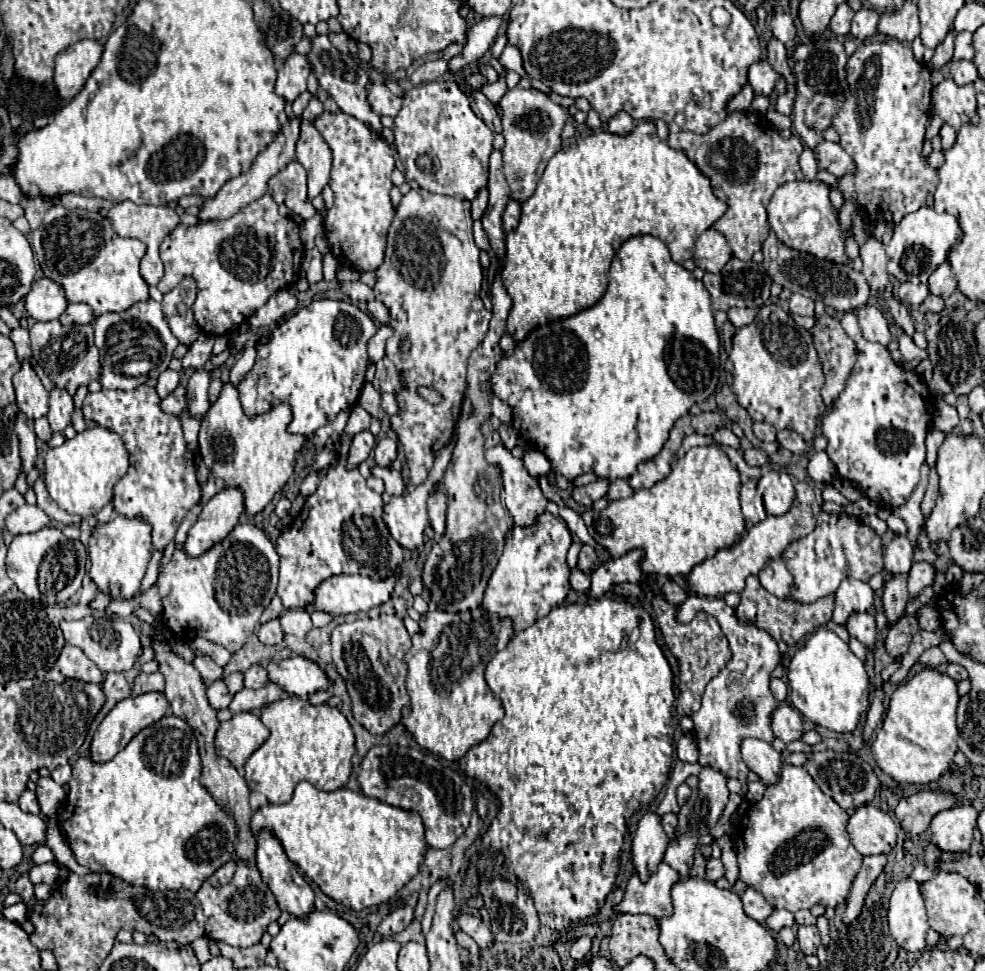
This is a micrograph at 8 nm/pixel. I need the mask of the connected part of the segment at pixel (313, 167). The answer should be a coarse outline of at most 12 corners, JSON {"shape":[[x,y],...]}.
{"shape":[[312,121],[300,125],[296,161],[308,173],[308,197],[330,181],[332,151]]}

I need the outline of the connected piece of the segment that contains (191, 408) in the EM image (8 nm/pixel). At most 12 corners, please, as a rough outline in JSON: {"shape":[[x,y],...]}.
{"shape":[[196,371],[186,387],[186,413],[204,417],[208,403],[208,371]]}

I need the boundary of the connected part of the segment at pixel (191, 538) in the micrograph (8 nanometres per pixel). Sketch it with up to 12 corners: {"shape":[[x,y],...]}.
{"shape":[[224,489],[202,509],[184,551],[200,557],[224,541],[244,513],[240,489]]}

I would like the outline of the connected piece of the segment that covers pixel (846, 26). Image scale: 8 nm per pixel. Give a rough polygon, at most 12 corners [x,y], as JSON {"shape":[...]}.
{"shape":[[848,3],[836,9],[830,31],[838,37],[850,33],[854,11]]}

